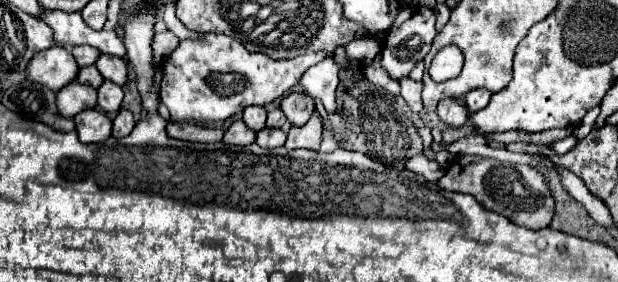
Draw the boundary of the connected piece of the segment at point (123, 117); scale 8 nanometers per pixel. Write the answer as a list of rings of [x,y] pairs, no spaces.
[[[121,108],[113,120],[113,136],[115,138],[125,138],[135,126],[135,120],[133,120],[133,114],[125,108]]]

